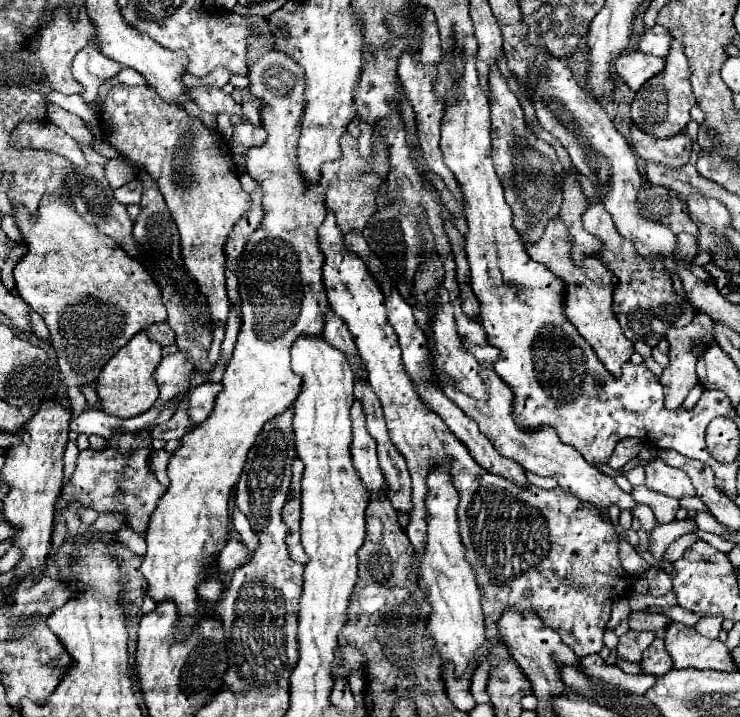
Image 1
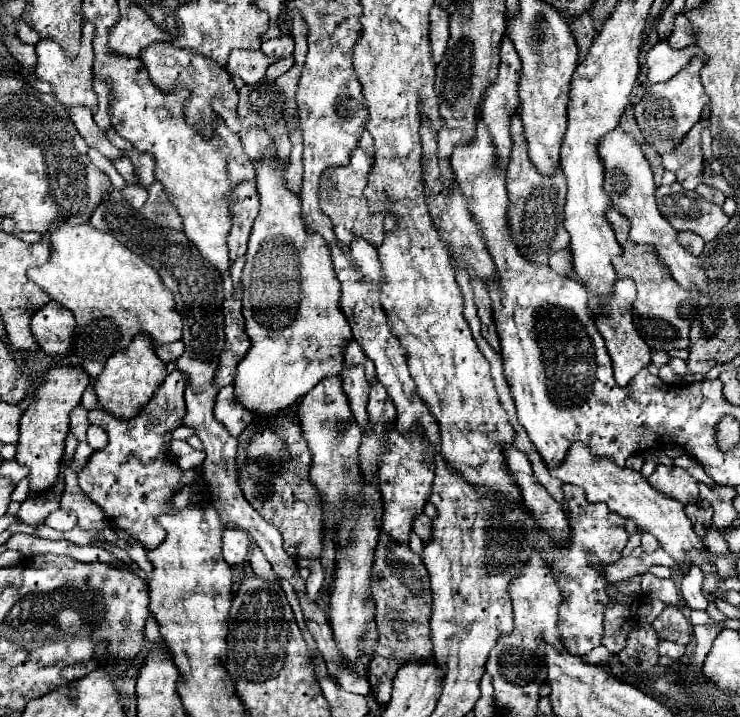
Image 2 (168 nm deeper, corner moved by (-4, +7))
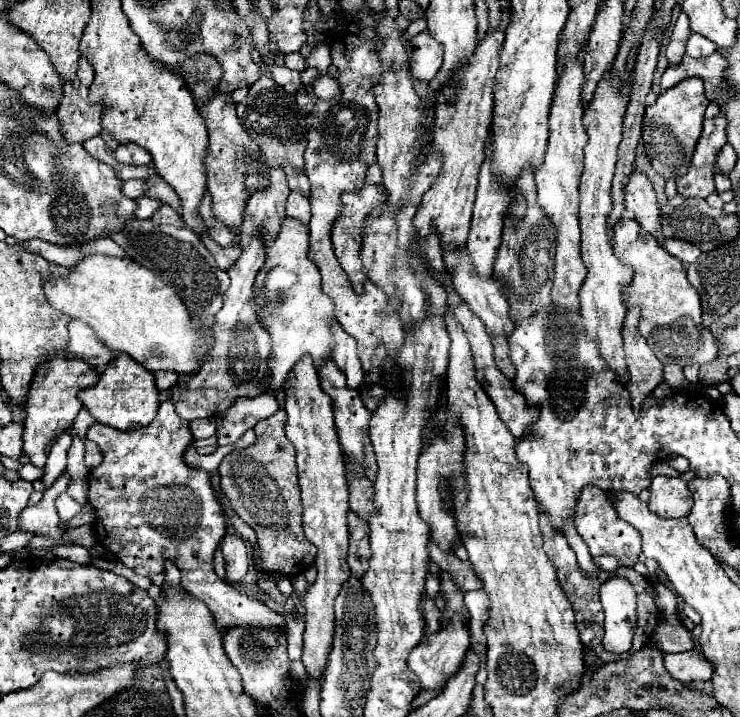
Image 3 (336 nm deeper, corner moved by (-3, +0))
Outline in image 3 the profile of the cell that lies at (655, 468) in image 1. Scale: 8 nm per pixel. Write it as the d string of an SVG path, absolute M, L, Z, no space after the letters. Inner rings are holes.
M657 475L651 481L651 499L649 509L659 517L673 519L673 517L687 517L693 505L693 495L689 495L689 487L685 481L677 477L663 477Z

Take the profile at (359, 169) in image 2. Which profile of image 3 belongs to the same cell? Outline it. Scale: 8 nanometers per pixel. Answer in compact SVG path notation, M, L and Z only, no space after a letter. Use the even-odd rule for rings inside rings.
M363 183L363 187L355 193L341 193L341 201L343 201L343 211L341 215L335 219L333 229L331 229L331 239L333 239L333 247L335 247L335 255L343 267L343 271L349 275L349 281L353 285L353 289L357 293L363 293L363 283L367 281L367 273L363 271L363 263L361 263L361 239L363 239L363 221L367 215L371 215L377 207L383 207L385 203L385 189L381 185L371 185L371 183Z

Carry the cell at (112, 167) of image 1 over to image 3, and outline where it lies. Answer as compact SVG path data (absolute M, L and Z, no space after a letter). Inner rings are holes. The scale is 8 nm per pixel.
M141 197L141 199L137 199L135 219L149 219L149 217L159 209L159 203L161 203L161 201L151 199L151 197Z

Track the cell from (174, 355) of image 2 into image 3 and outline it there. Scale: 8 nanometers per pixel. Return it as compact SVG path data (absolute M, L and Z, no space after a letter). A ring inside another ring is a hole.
M155 371L155 381L157 381L157 389L159 391L169 389L169 387L175 385L177 373L173 373L173 371Z

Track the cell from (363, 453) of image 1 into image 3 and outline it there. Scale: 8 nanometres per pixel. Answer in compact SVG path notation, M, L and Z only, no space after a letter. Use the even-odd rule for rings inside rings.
M333 321L331 325L333 325L335 337L337 337L337 345L333 347L333 361L345 373L347 387L357 389L365 381L365 373L361 369L361 361L357 355L357 345L355 345L353 337L349 337L337 321Z

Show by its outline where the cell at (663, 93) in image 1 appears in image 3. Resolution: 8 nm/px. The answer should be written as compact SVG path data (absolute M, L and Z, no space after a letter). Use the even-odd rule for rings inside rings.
M685 79L685 83L677 83L677 87L671 87L663 91L653 105L645 109L643 117L643 145L647 149L649 161L653 169L665 177L665 179L677 179L679 175L687 173L695 143L703 129L703 113L709 105L709 99L705 97L705 89L701 79Z

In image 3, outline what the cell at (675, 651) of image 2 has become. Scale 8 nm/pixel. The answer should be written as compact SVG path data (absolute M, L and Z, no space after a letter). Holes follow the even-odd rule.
M695 649L685 653L667 653L665 667L679 681L711 679L713 673L713 665L707 659L703 659Z

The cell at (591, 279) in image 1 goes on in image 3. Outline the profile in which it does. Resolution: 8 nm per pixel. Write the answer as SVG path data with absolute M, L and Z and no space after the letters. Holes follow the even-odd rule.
M629 307L623 323L623 343L625 343L625 359L629 369L629 379L625 387L631 395L631 405L637 411L643 399L663 381L663 365L649 349L645 339L637 331L639 323L639 307Z

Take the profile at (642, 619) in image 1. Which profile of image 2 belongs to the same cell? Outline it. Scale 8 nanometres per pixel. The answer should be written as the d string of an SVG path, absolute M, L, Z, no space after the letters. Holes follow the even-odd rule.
M672 604L662 610L662 614L652 622L652 626L658 632L660 640L670 640L684 646L692 640L692 626L686 612Z

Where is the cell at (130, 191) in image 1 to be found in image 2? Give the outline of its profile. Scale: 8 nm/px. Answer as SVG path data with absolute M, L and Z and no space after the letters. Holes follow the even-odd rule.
M130 150L130 152L126 152L126 156L132 160L132 164L138 172L140 184L150 186L154 182L154 156L148 152L138 152L138 150Z

